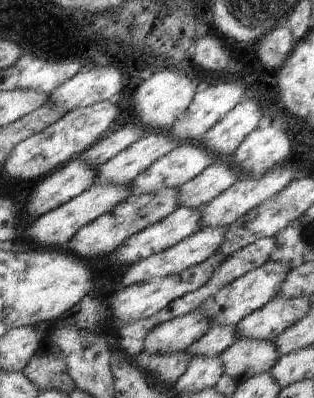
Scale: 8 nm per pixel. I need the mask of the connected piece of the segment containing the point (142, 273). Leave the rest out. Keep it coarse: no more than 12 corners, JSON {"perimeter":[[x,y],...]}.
{"perimeter":[[207,227],[132,264],[124,289],[178,275],[215,255],[226,228]]}

